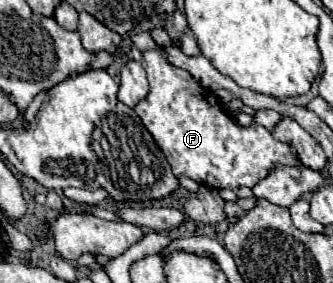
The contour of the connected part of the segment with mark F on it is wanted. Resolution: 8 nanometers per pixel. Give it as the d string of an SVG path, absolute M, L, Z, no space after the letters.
M163 49L143 51L141 65L147 71L151 91L135 105L135 113L153 135L175 175L185 175L213 189L237 191L239 187L255 187L259 179L265 179L277 167L301 167L291 143L275 139L269 129L255 121L249 127L239 125L189 71L171 65Z

